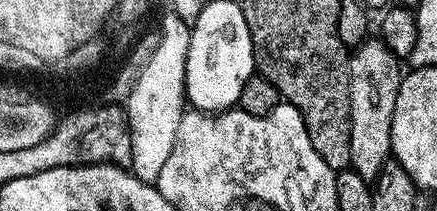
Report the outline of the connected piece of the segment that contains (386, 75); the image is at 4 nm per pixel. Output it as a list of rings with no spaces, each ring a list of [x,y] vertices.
[[[367,39],[351,50],[348,58],[350,75],[350,159],[351,169],[362,179],[375,182],[384,164],[392,157],[392,120],[394,103],[402,76],[401,58],[395,57],[379,39]]]

